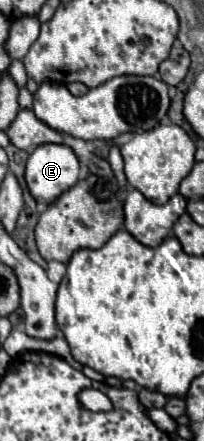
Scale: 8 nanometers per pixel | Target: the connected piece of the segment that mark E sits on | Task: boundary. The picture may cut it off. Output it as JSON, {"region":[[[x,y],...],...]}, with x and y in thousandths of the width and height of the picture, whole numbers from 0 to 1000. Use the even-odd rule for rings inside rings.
{"region":[[[196,327],[127,367],[127,417],[186,458],[265,458],[382,404],[382,354],[324,327]]]}

